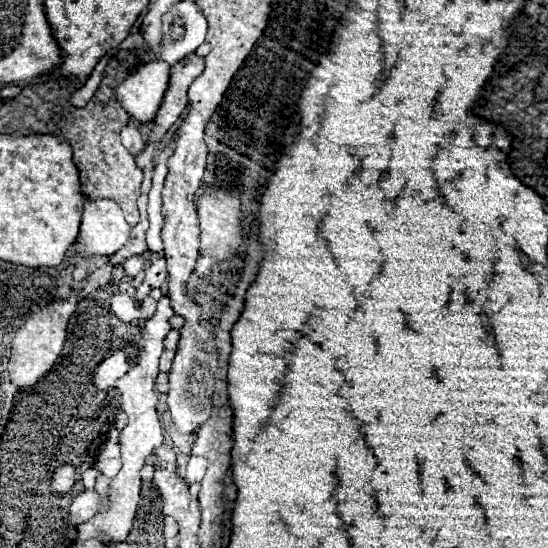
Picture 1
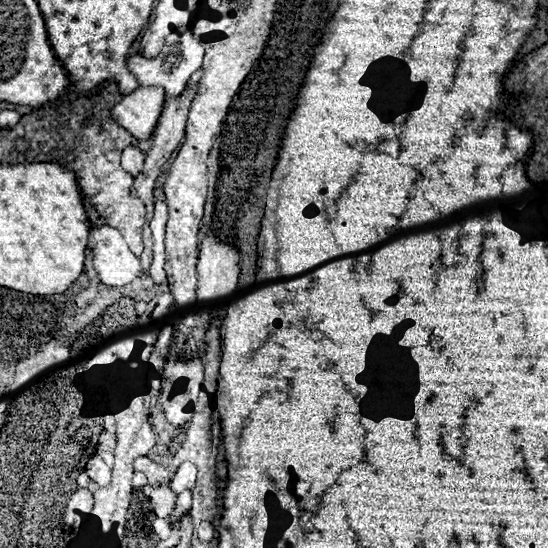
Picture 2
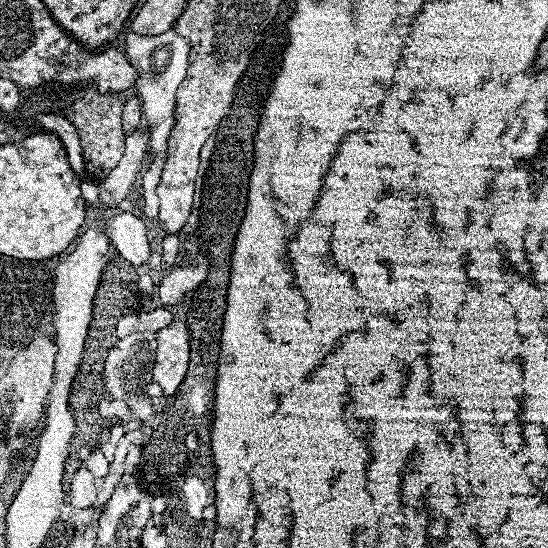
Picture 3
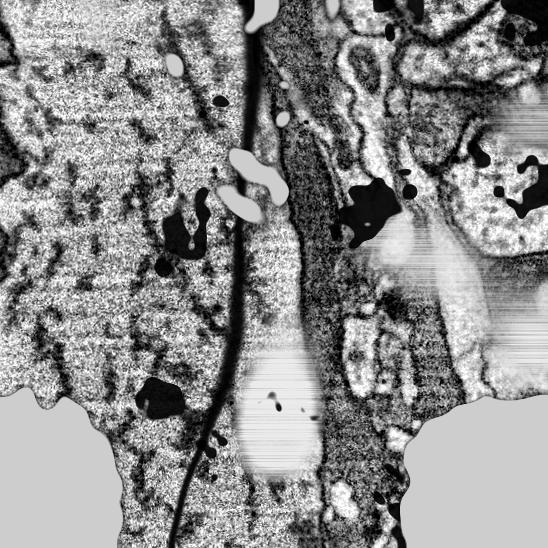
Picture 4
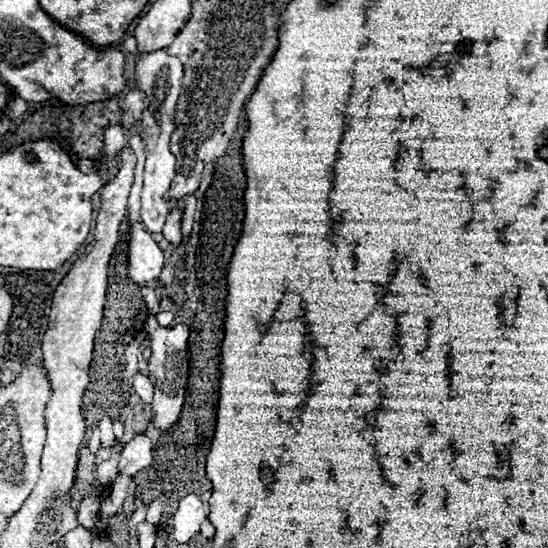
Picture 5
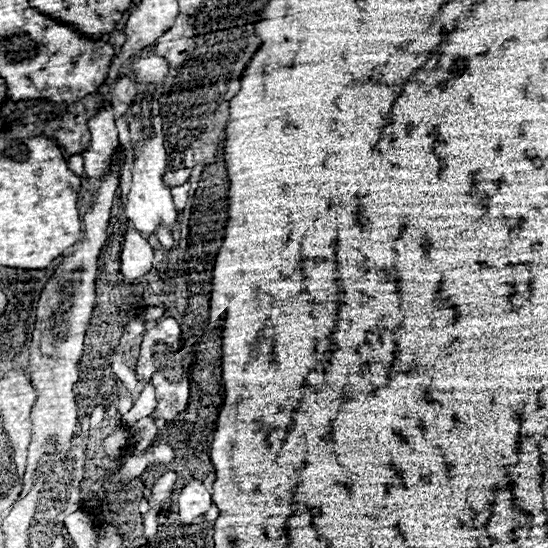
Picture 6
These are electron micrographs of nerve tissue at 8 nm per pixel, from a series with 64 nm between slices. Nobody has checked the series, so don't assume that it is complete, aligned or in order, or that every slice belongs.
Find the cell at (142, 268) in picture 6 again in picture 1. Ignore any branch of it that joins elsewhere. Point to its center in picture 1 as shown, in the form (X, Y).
(104, 230)

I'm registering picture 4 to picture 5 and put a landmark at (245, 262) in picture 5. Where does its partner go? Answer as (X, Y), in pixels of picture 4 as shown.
(290, 249)

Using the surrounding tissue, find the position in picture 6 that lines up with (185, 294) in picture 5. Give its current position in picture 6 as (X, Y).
(174, 291)

